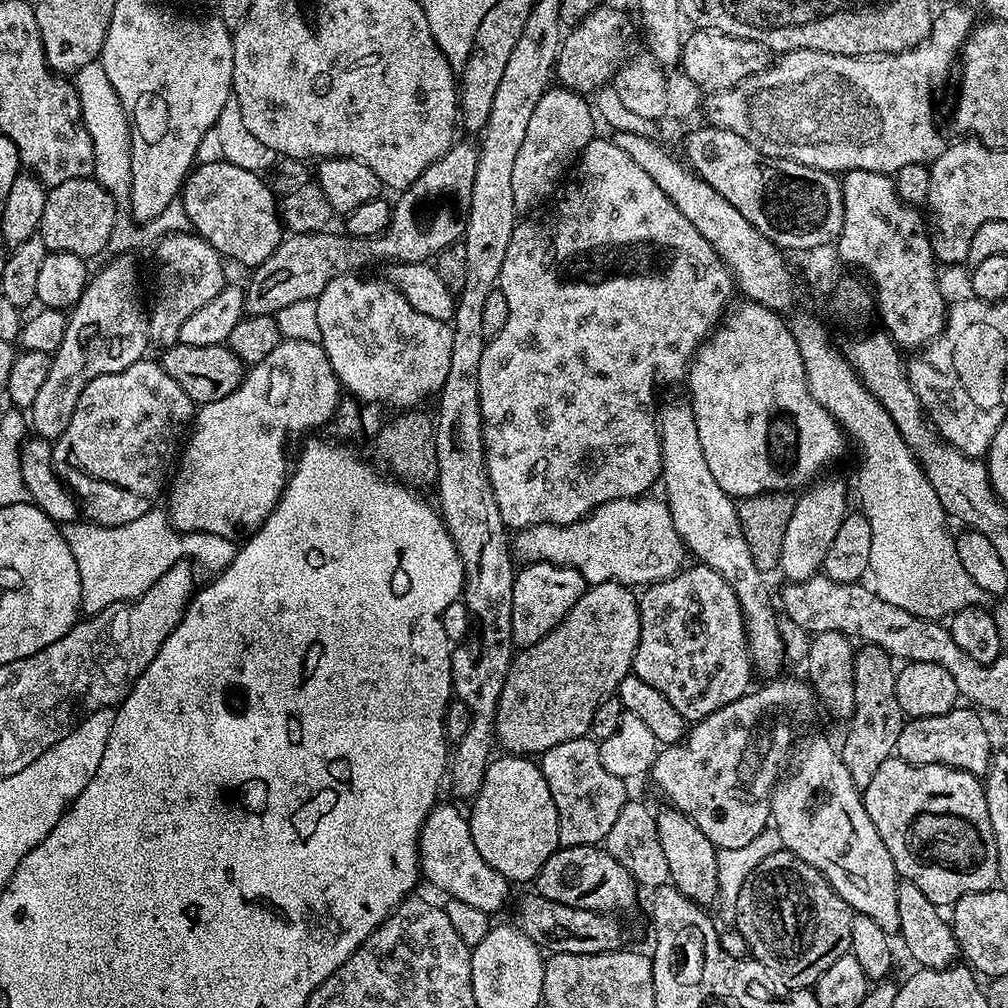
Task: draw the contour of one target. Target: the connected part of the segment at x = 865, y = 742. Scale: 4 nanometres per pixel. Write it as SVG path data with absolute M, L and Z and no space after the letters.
M864 646L856 652L854 661L854 710L852 718L847 725L848 733L844 736L844 745L839 745L838 751L842 762L846 762L846 770L850 770L850 778L854 778L857 788L863 789L870 786L870 778L896 751L898 734L902 734L906 723L906 717L902 706L898 706L898 694L896 693L897 669L894 665L893 657L875 646Z

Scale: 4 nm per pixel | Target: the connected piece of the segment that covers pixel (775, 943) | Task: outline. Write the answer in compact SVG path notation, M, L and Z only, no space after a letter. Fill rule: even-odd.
M783 850L772 853L764 861L759 862L757 868L742 883L741 893L737 898L734 926L742 934L742 938L746 938L751 959L769 968L781 985L789 989L811 989L816 979L826 970L830 970L830 966L834 966L838 958L849 955L850 926L853 915L851 906L832 889L830 882L822 873L814 870L814 866L802 862L802 858L798 858L793 852ZM778 866L796 866L808 880L808 886L812 888L810 894L816 904L812 922L806 922L806 924L804 922L770 922L774 904L770 900L770 894L768 894L770 890L766 882L770 882L768 880L770 872L776 872L774 868ZM760 908L764 910L762 918L760 918Z

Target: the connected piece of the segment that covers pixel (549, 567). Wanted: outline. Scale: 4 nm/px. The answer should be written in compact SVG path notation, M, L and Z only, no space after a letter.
M537 560L525 563L523 567L524 569L521 567L517 571L514 578L514 598L510 614L512 643L520 650L534 646L534 642L546 638L546 634L550 634L550 630L557 628L567 618L570 610L578 602L578 598L582 598L582 594L587 592L590 587L588 581L582 578L582 574L578 574L578 570L574 570L570 566L558 566L545 560Z

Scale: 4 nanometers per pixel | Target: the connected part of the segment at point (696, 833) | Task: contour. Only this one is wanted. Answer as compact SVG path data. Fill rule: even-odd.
M664 806L664 809L659 809L656 812L656 825L666 864L670 869L669 881L699 905L708 906L711 901L713 903L718 897L719 888L716 847L691 818L677 808Z

